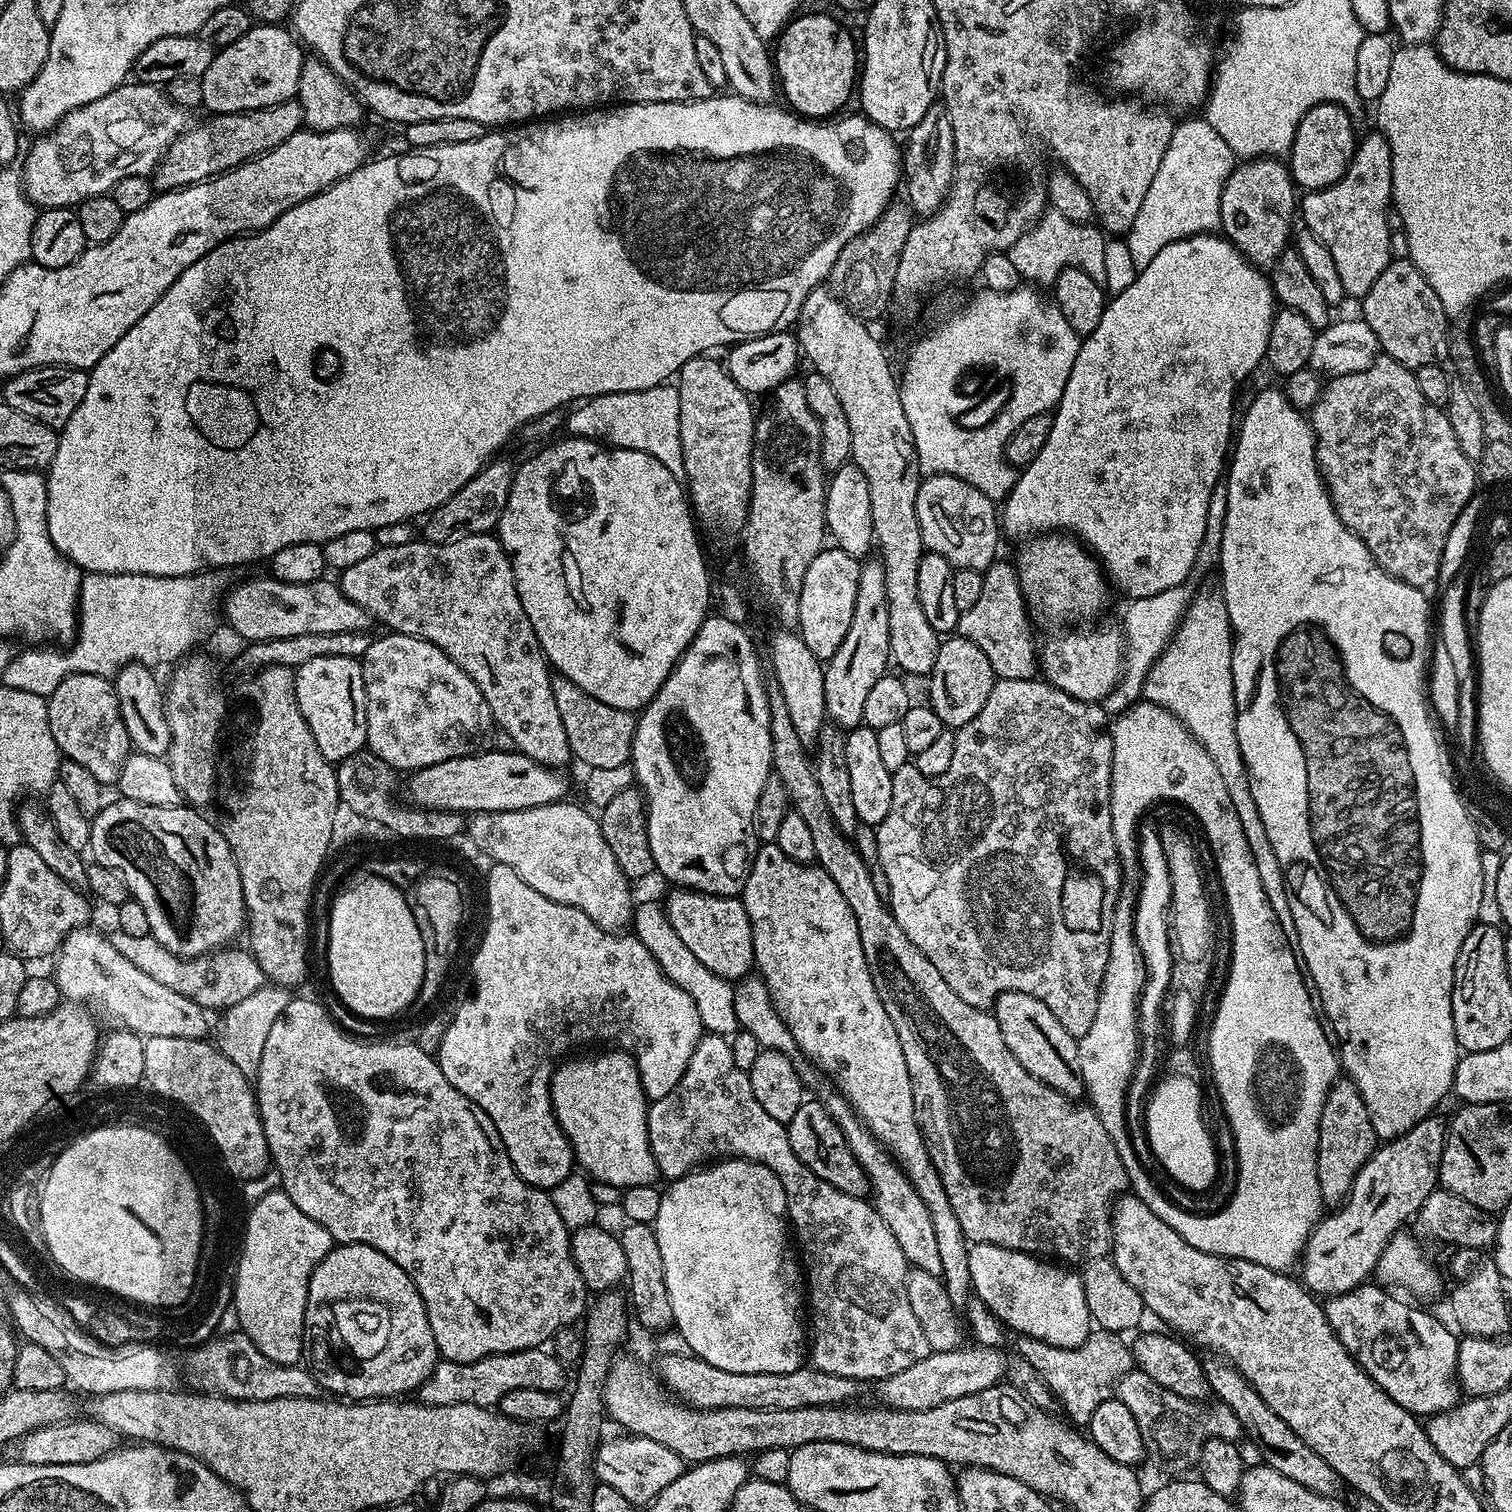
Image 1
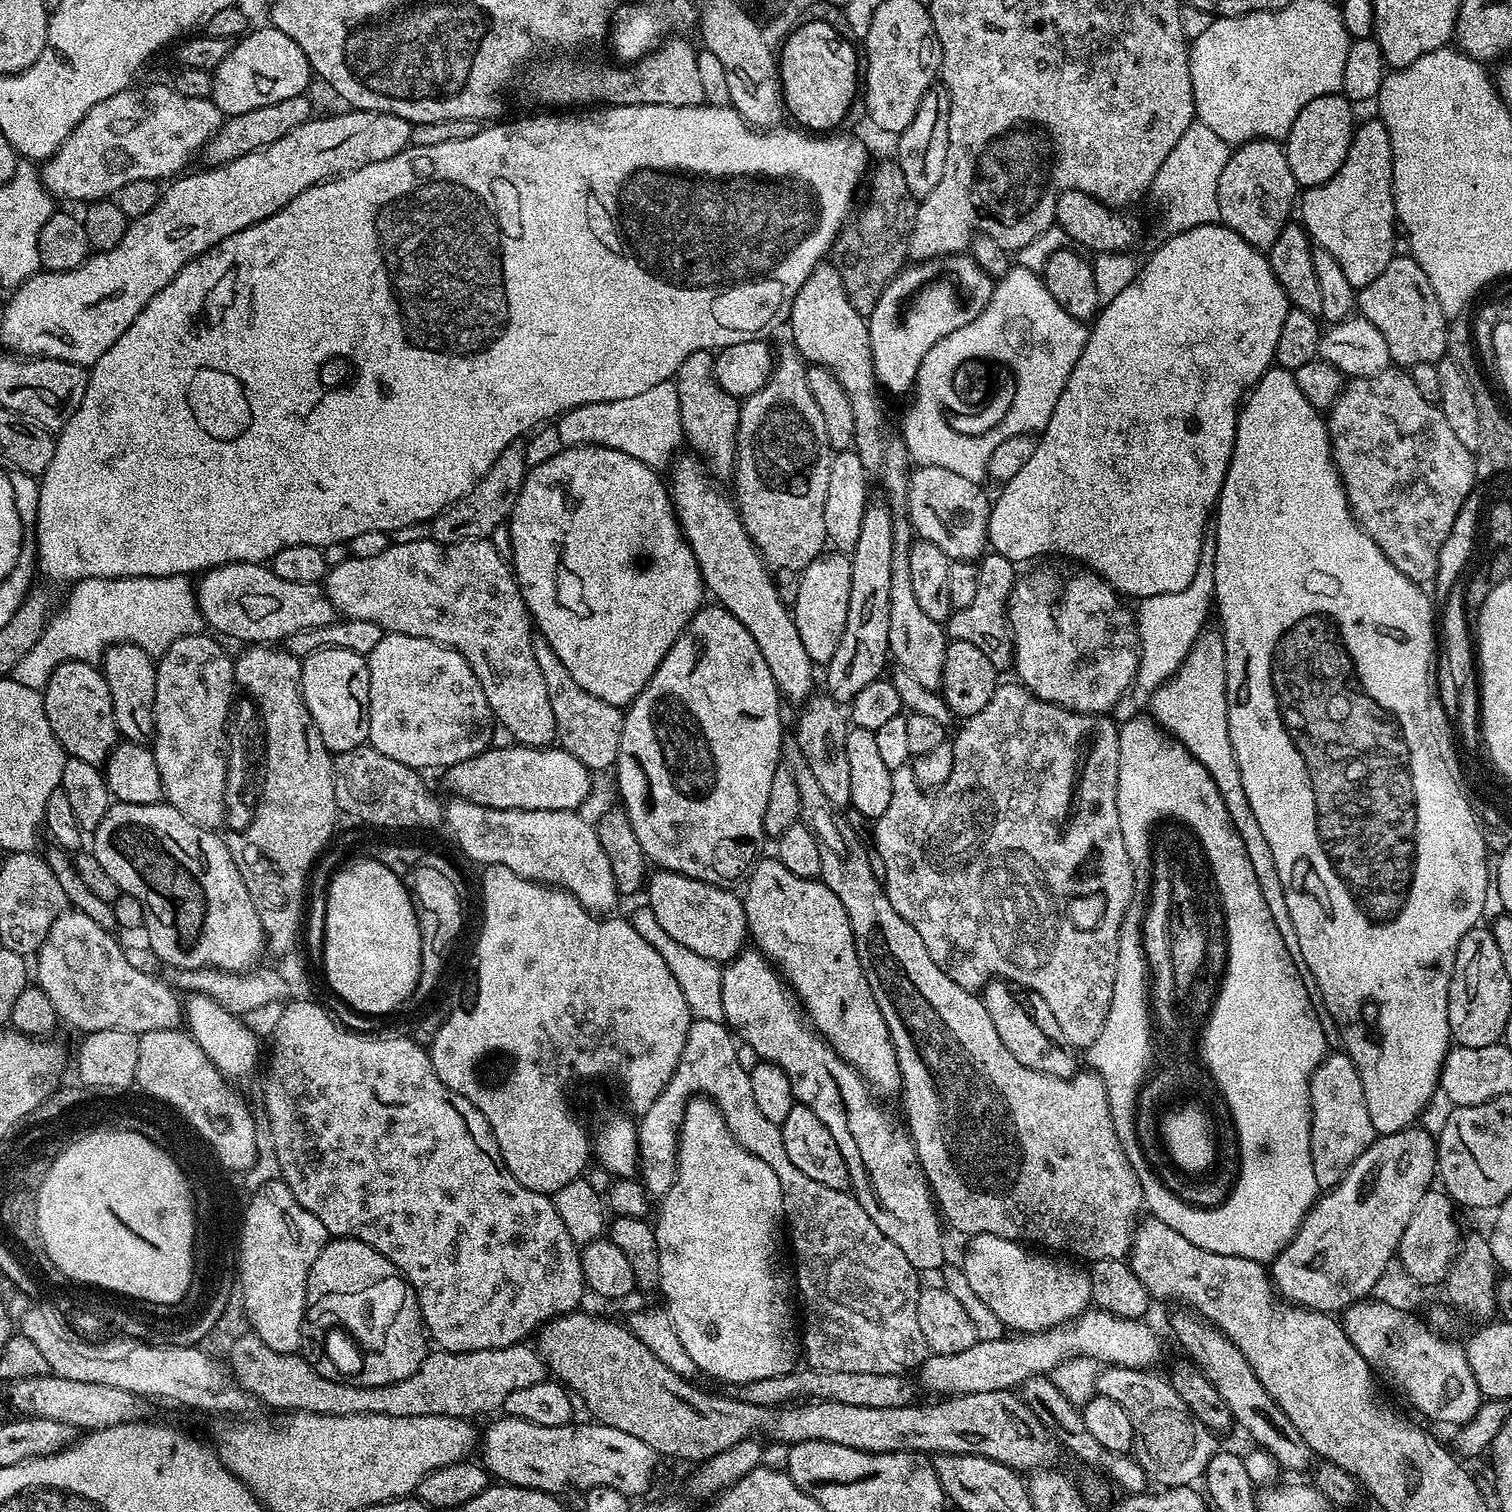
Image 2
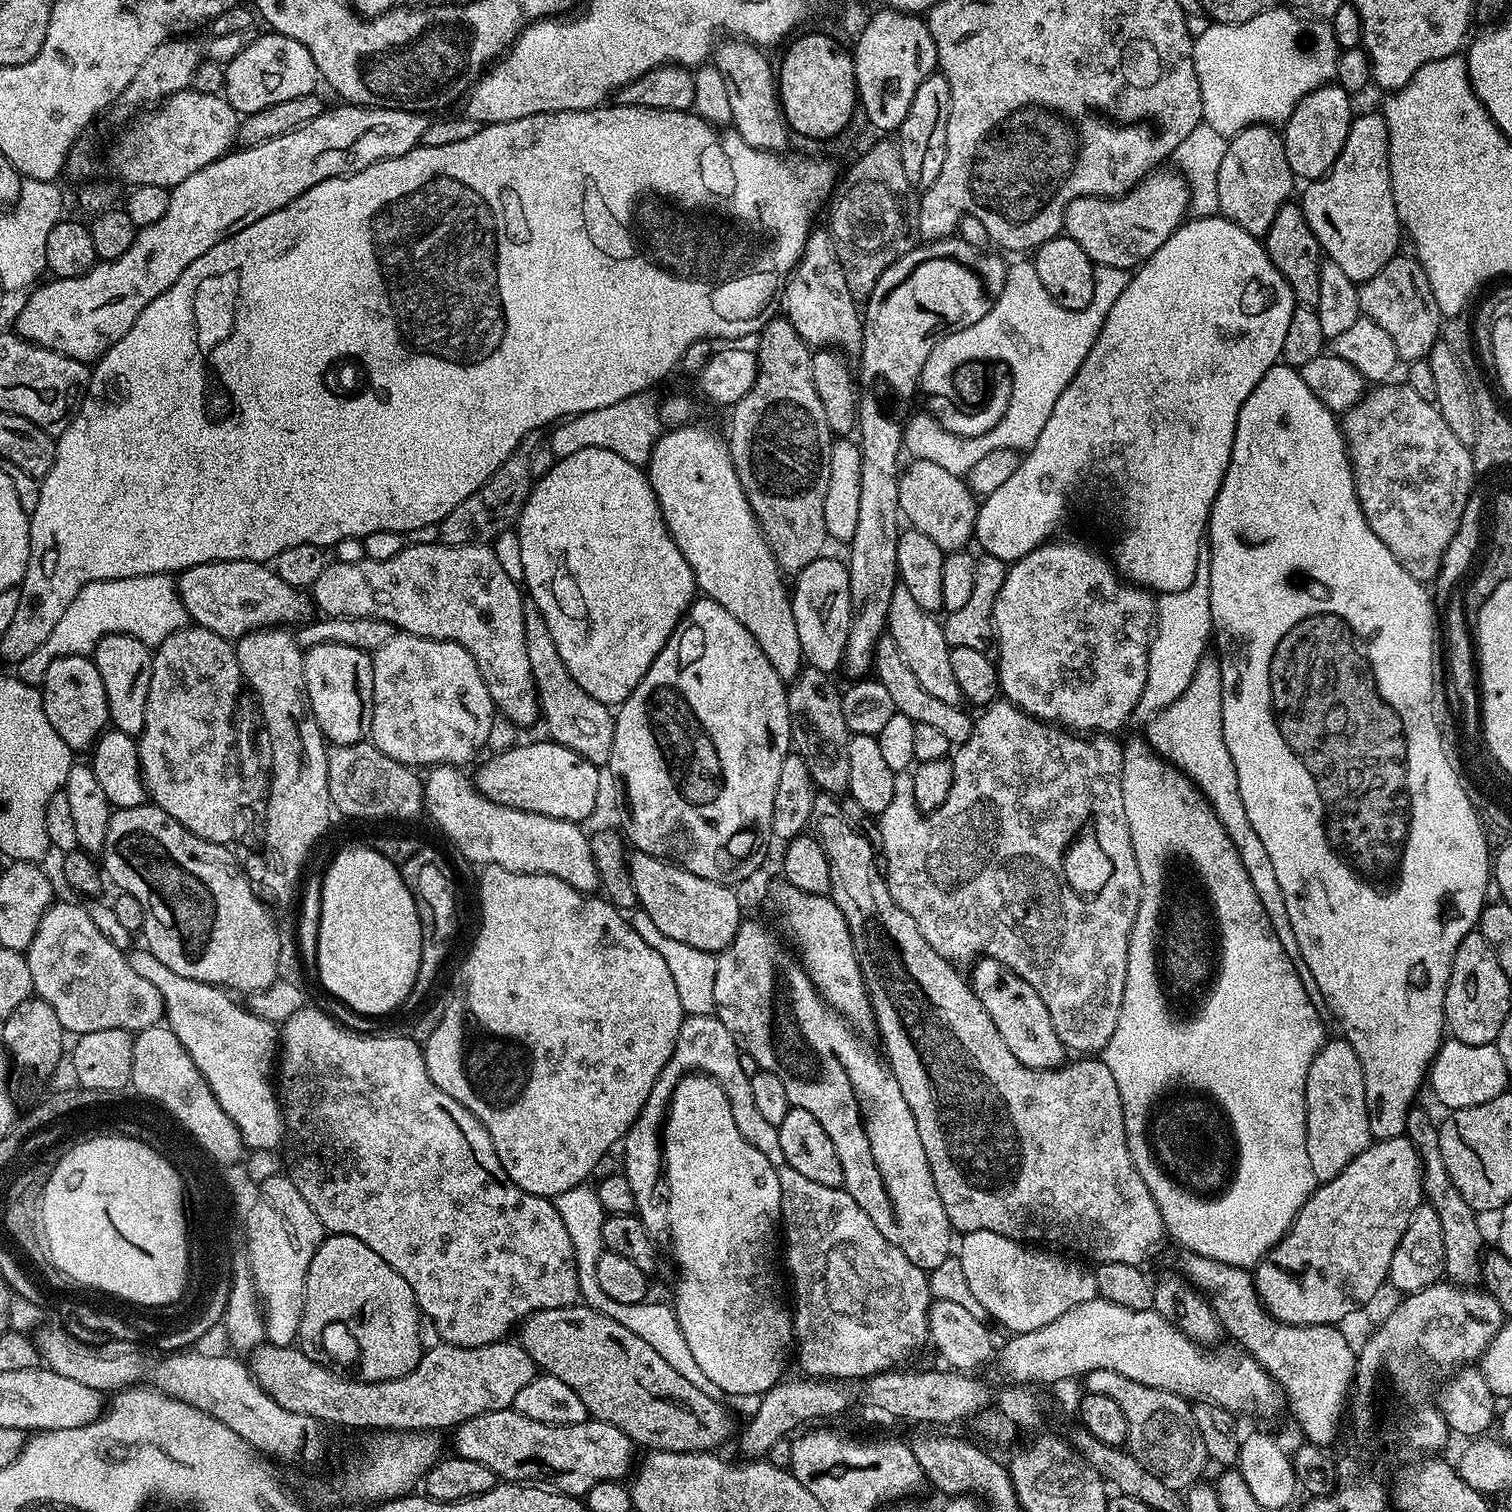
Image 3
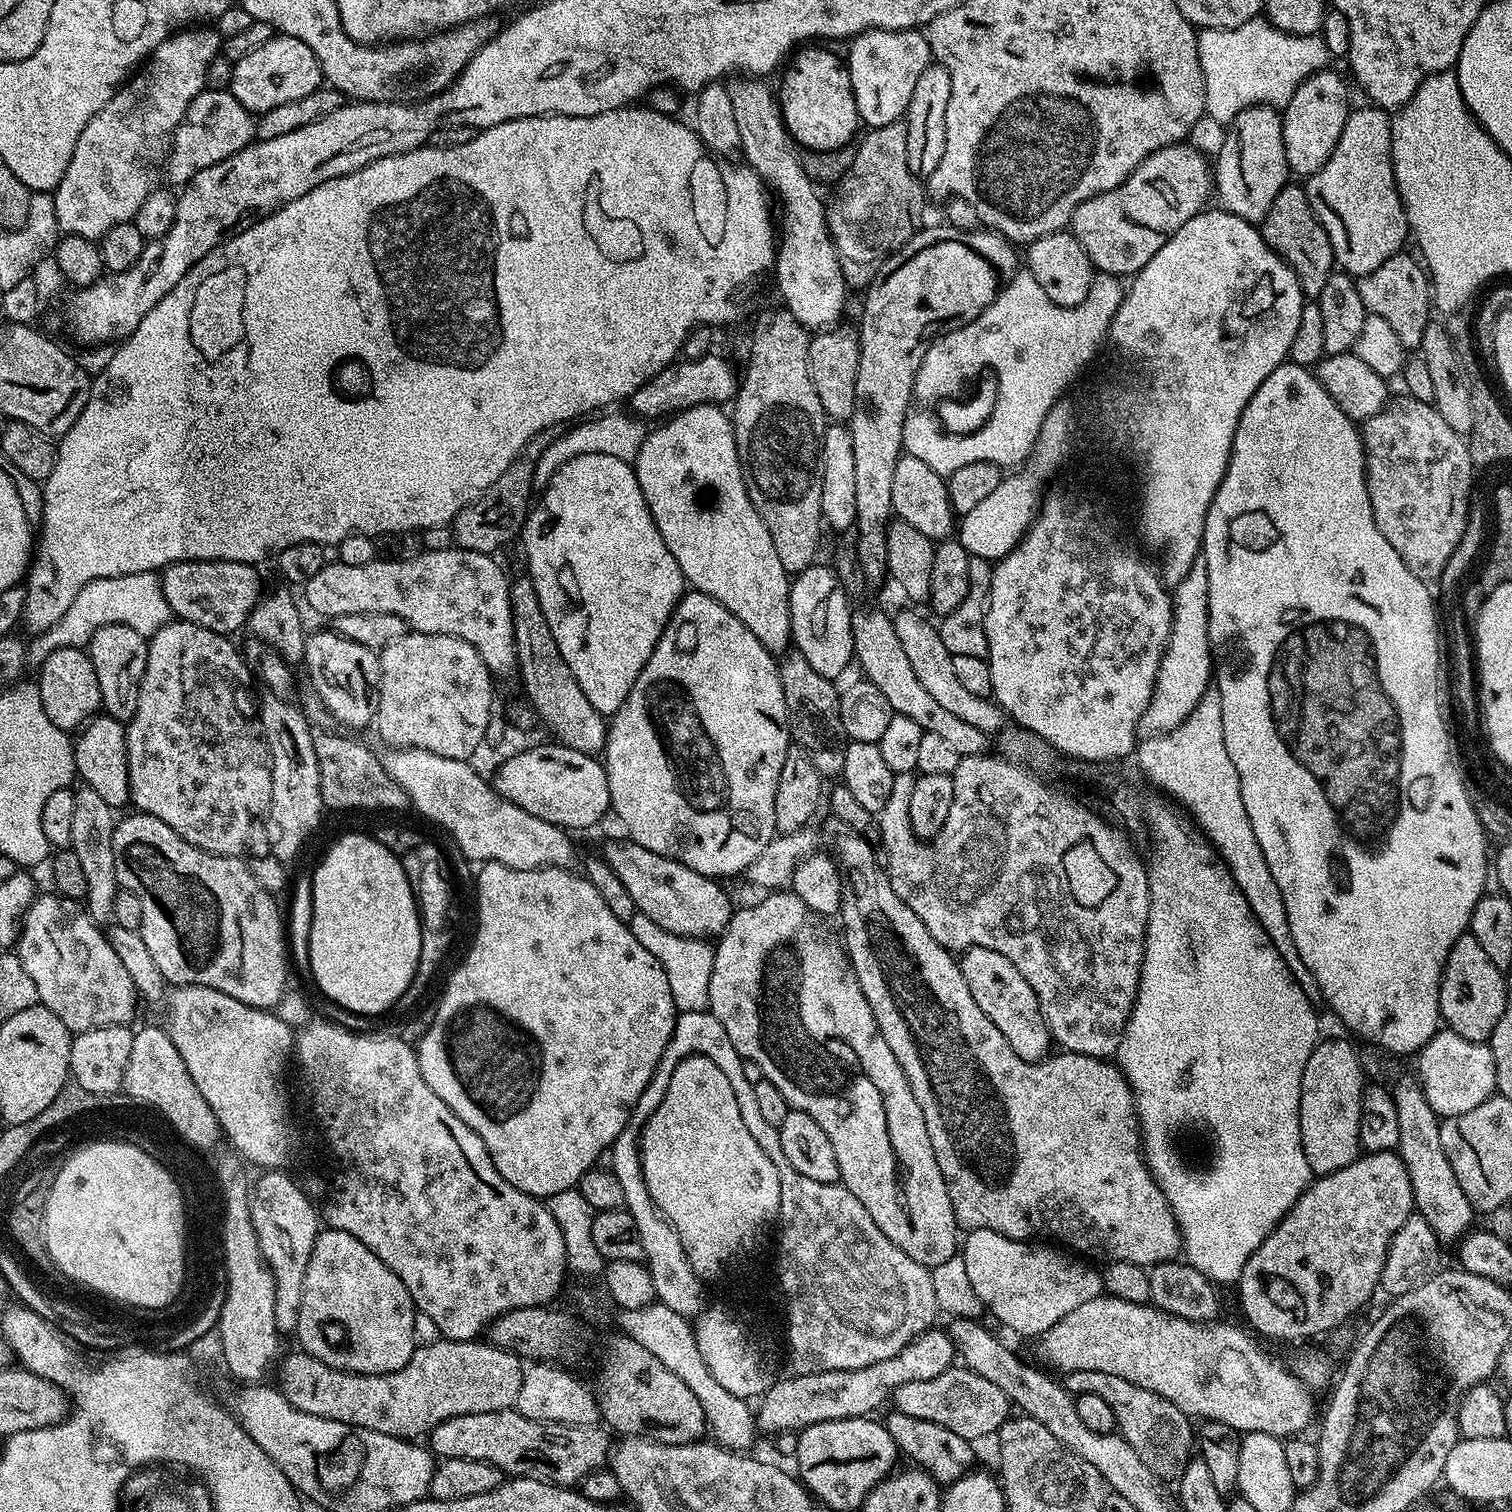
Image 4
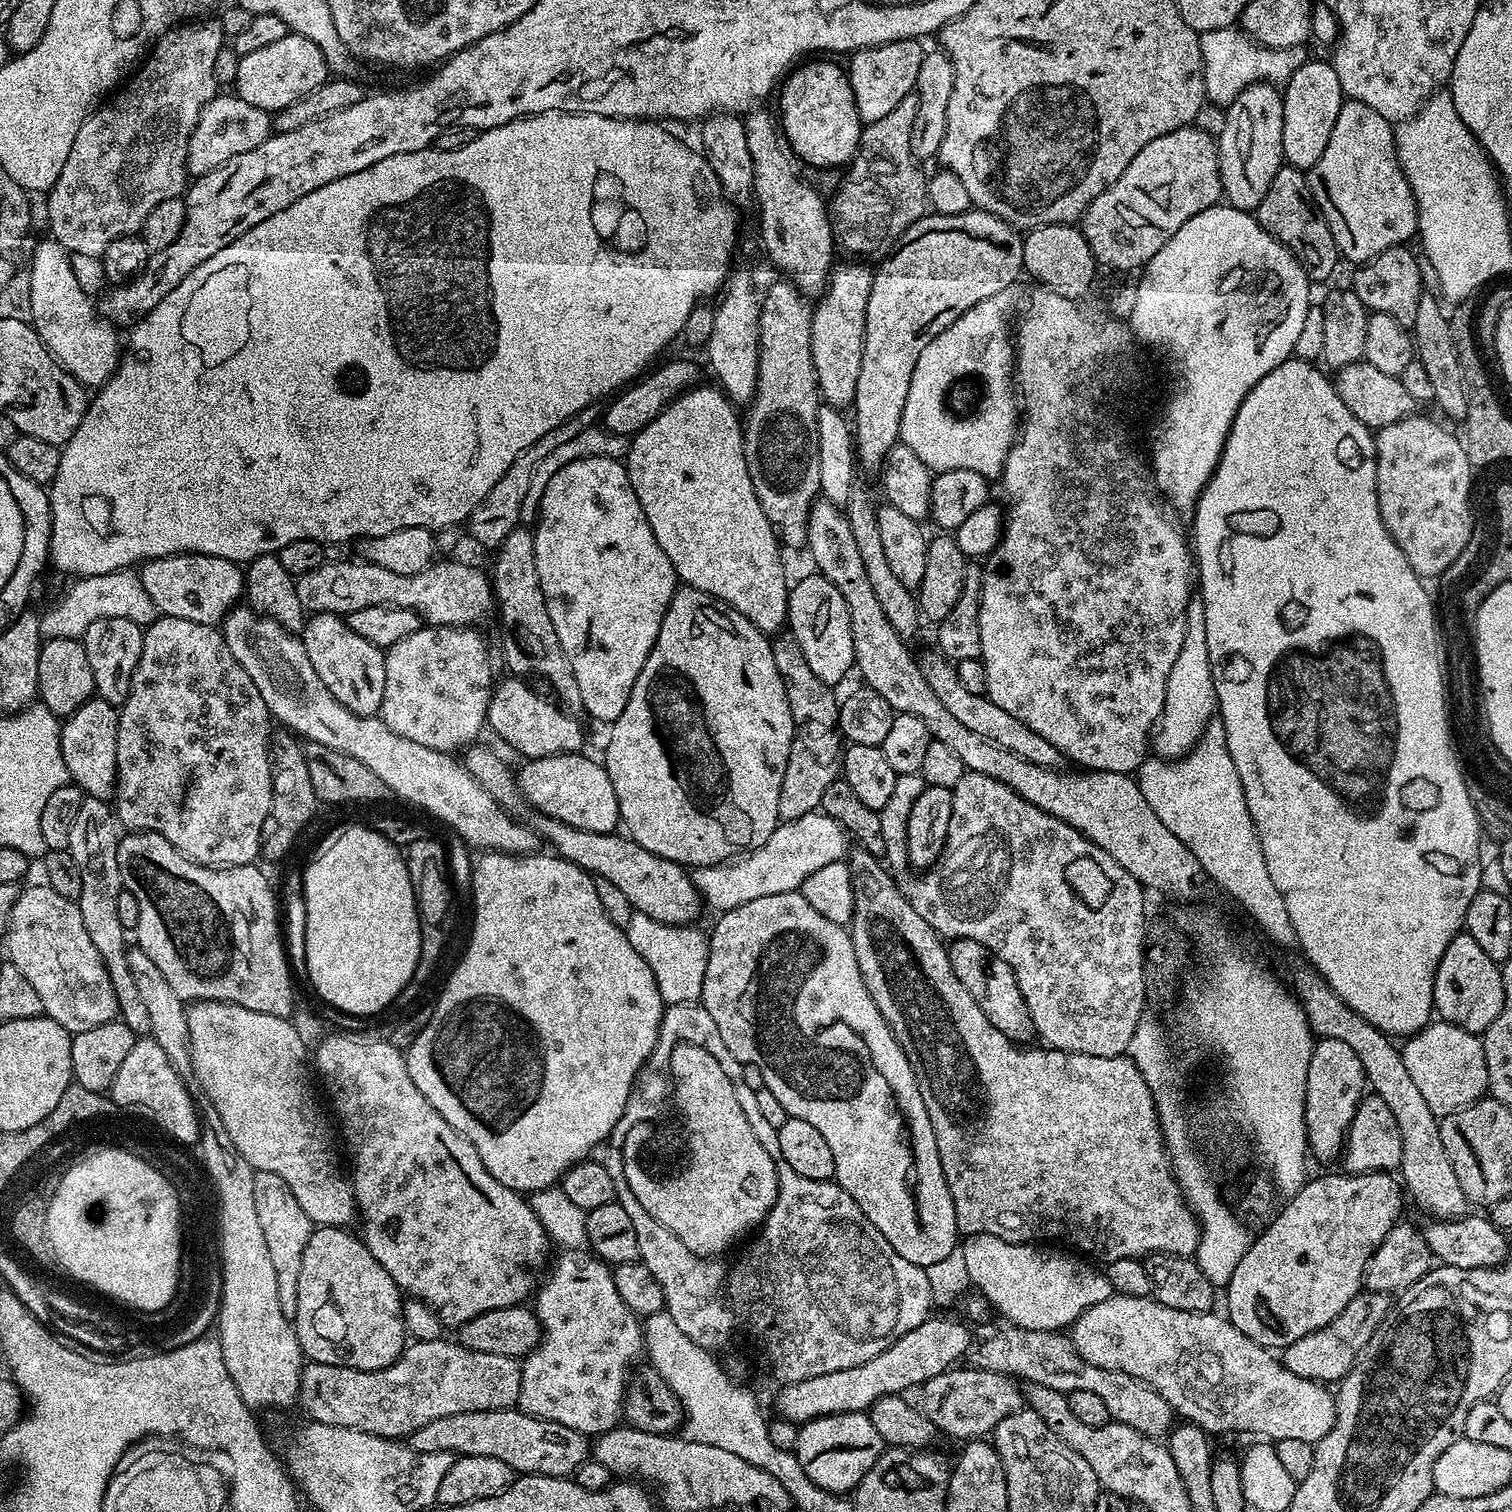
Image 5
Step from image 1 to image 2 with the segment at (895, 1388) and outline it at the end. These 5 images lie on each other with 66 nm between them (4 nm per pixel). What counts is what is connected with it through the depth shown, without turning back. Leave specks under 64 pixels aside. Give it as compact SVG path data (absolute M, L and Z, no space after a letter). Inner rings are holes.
M1085 1310L1075 1320L1058 1328L1047 1328L1045 1332L1032 1330L1027 1334L1008 1334L998 1341L977 1340L974 1346L970 1346L970 1350L962 1350L962 1354L929 1355L928 1359L920 1365L918 1375L920 1375L922 1387L933 1388L936 1392L946 1392L942 1394L965 1396L966 1394L1007 1392L1020 1386L1028 1376L1050 1374L1064 1360L1074 1359L1076 1356L1090 1356L1108 1366L1148 1370L1160 1356L1160 1340L1144 1320L1123 1320L1109 1312Z

